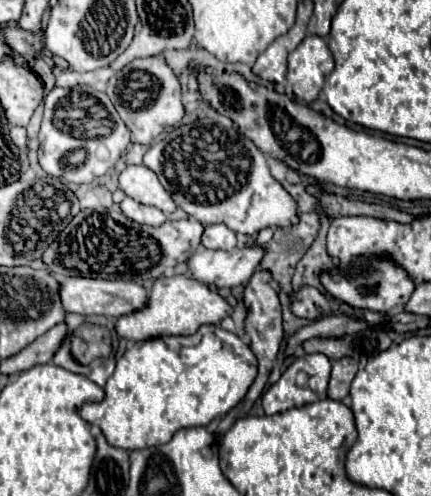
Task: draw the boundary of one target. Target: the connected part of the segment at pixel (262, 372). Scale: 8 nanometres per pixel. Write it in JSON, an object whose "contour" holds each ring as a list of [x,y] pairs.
{"contour":[[[262,269],[262,271],[256,271],[252,275],[252,279],[248,281],[246,289],[244,289],[244,307],[246,307],[246,319],[244,319],[244,329],[250,337],[250,347],[258,359],[258,377],[256,381],[252,383],[248,395],[262,395],[262,389],[268,381],[268,375],[272,371],[272,365],[276,361],[276,355],[278,355],[278,347],[280,347],[280,341],[284,337],[284,329],[282,329],[282,307],[280,307],[280,299],[278,299],[278,293],[270,287],[270,281],[272,281],[272,273]]]}

